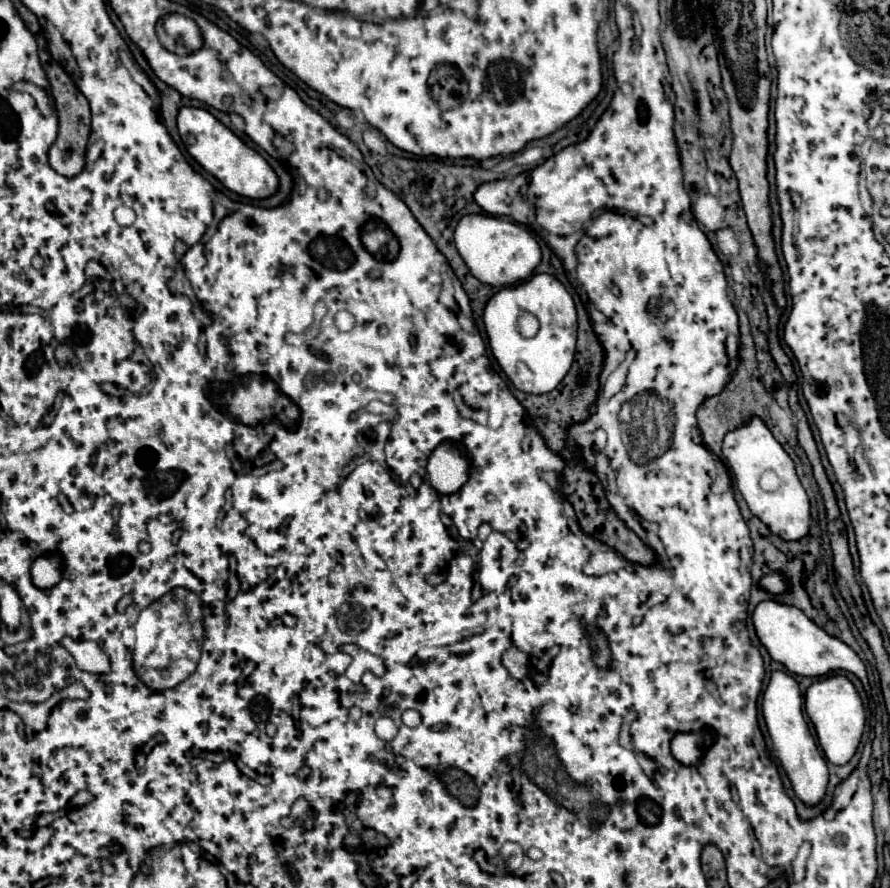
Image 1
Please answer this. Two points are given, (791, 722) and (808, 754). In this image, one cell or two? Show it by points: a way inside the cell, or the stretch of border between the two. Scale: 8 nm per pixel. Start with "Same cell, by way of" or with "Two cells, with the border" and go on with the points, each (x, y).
Same cell, by way of (798, 736)

